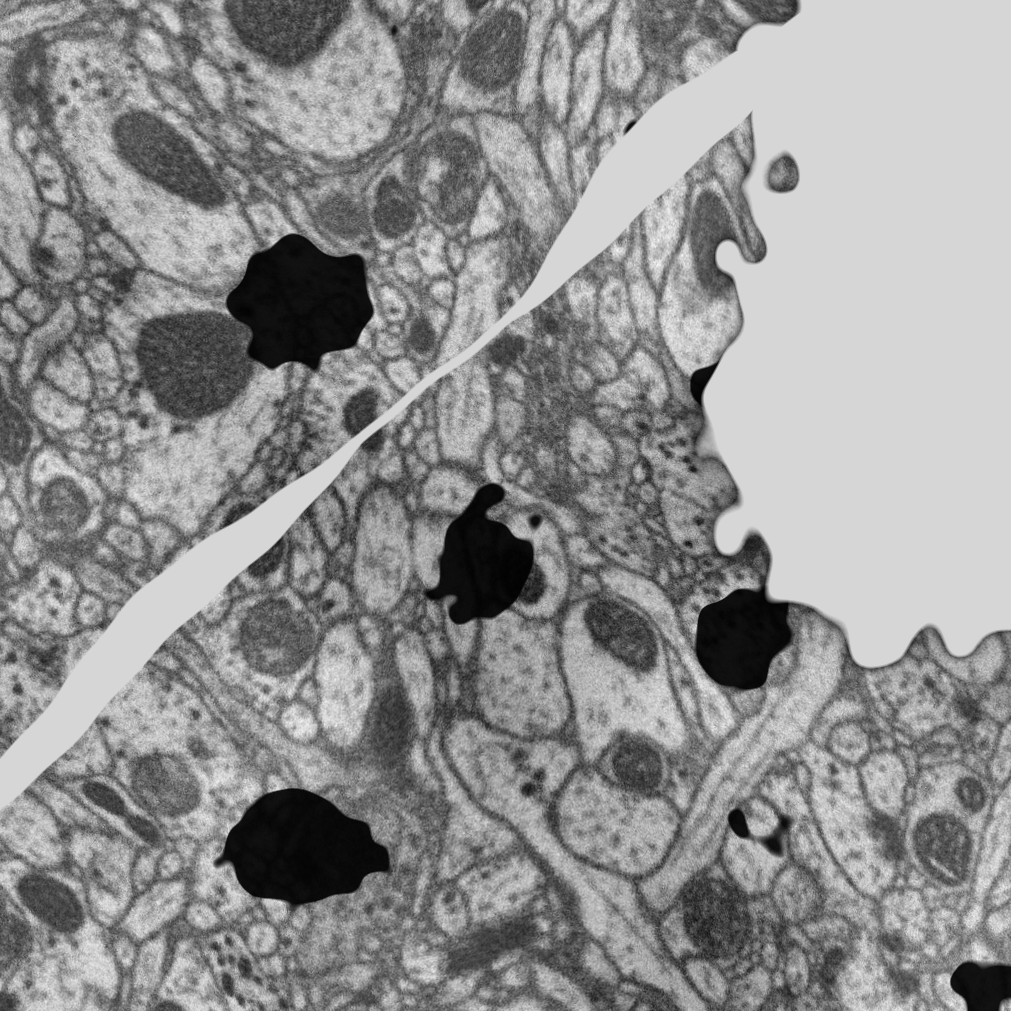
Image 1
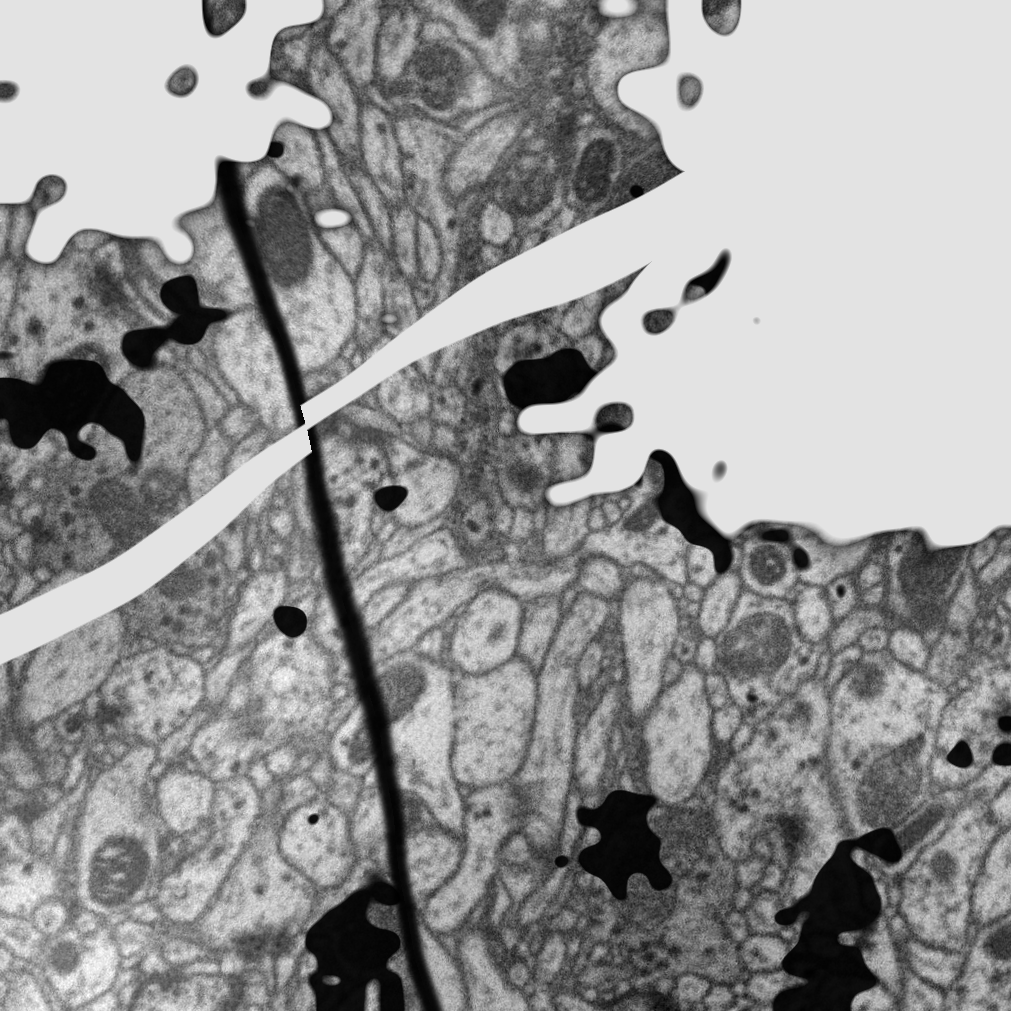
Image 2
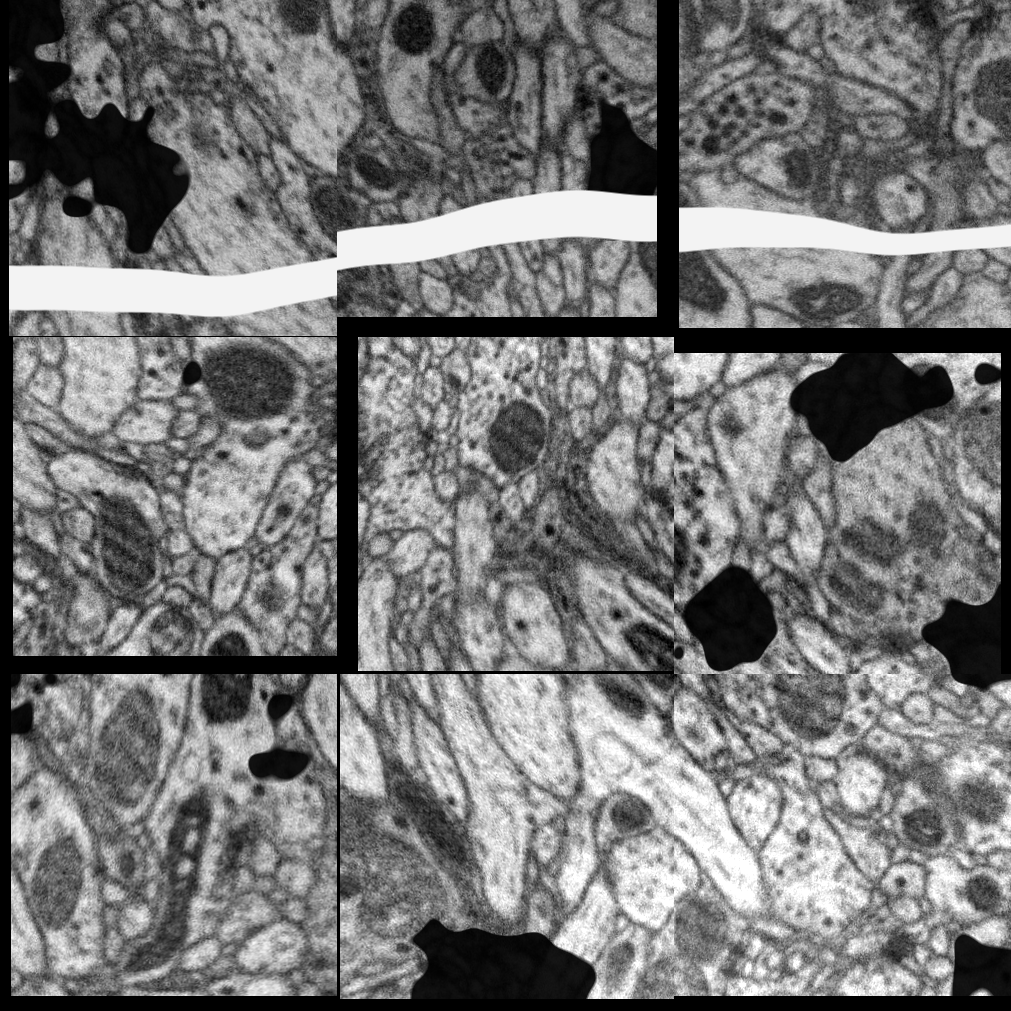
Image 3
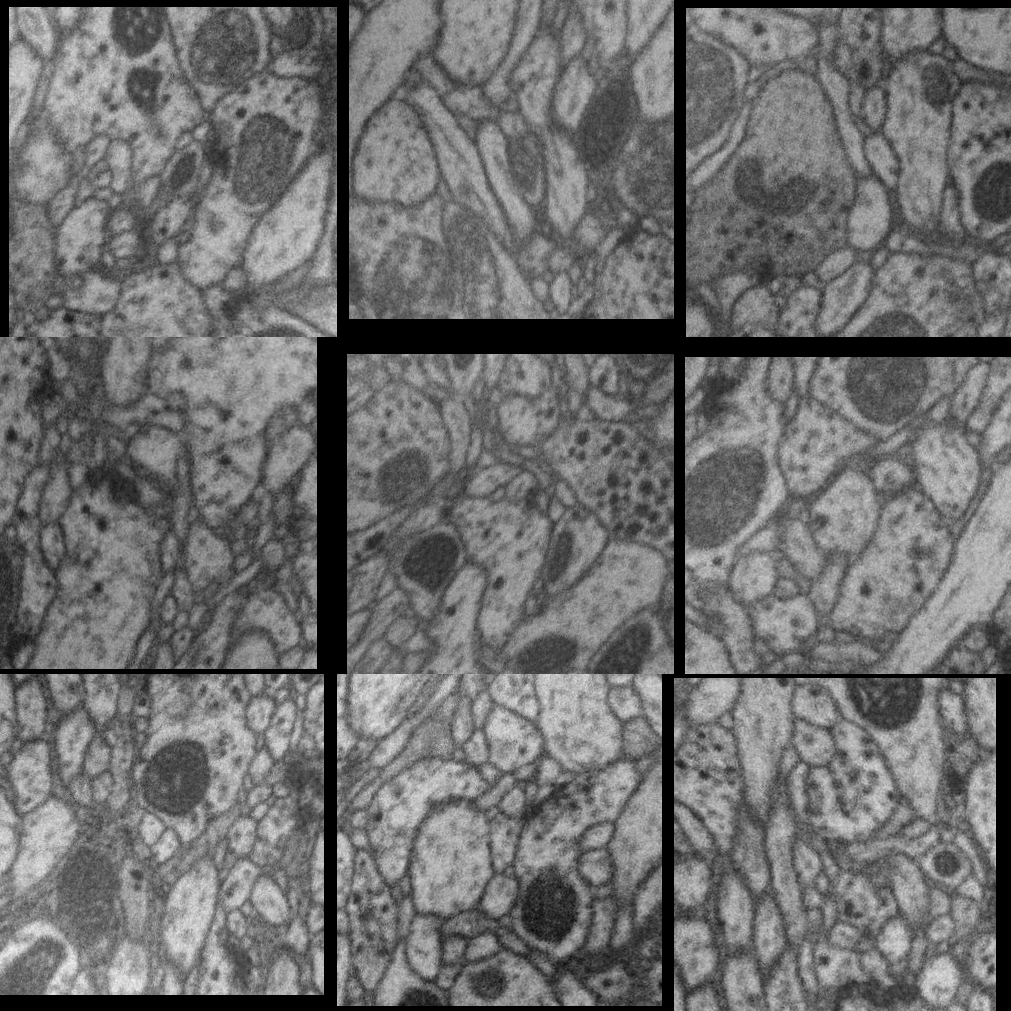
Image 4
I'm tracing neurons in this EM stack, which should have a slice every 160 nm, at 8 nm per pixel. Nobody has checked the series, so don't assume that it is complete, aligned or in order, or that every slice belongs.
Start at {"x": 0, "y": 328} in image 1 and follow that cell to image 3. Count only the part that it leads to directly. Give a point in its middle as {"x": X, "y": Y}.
{"x": 46, "y": 387}

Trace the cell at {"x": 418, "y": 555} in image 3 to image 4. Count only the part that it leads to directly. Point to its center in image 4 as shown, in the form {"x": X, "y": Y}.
{"x": 269, "y": 905}

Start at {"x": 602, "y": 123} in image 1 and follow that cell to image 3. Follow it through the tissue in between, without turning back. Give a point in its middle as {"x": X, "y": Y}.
{"x": 608, "y": 257}

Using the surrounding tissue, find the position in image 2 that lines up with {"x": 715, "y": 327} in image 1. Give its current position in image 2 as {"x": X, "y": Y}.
{"x": 290, "y": 292}

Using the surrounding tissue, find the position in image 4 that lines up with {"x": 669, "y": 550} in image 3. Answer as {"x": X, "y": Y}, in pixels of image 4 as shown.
{"x": 0, "y": 879}

